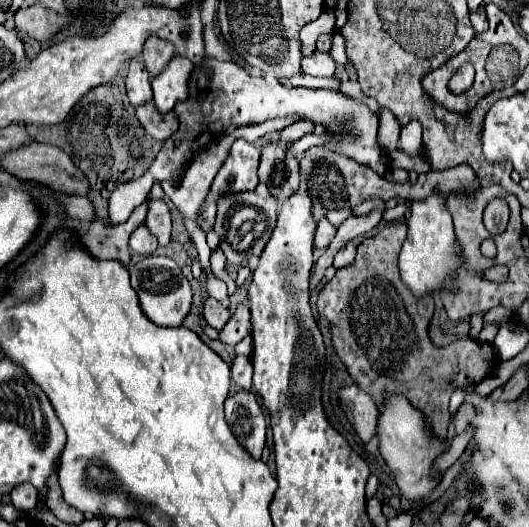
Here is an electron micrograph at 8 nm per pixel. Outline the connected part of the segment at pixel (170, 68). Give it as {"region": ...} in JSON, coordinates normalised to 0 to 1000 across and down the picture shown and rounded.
{"region":[[[329,106],[318,125],[287,152],[291,197],[302,213],[321,213],[336,194],[355,186],[355,152],[367,121],[355,110]]]}

